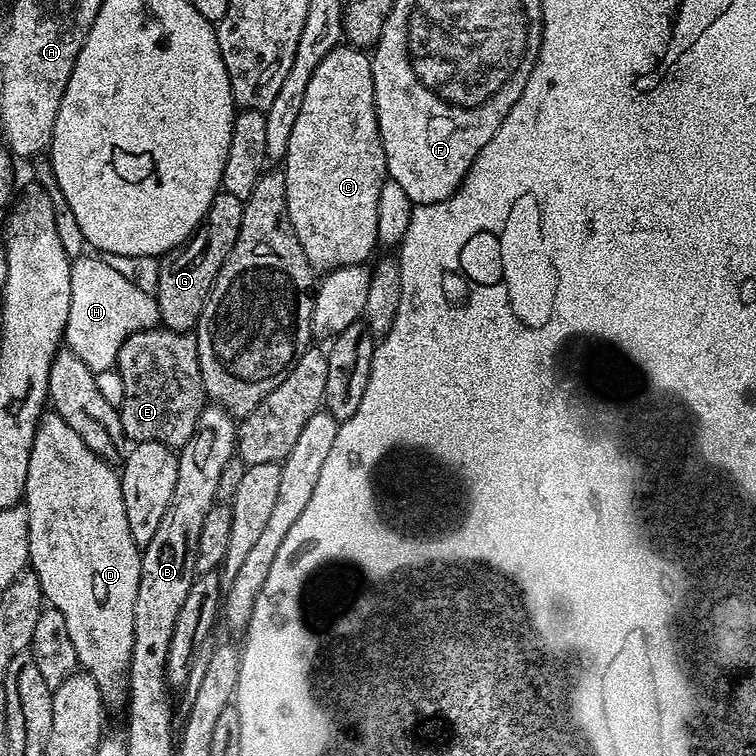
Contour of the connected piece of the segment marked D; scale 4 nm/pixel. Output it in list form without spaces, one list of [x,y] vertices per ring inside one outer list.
[[[45,411],[40,418],[40,424],[34,434],[34,446],[32,447],[32,467],[30,469],[30,568],[36,573],[38,582],[44,591],[44,599],[51,607],[62,610],[62,618],[66,618],[66,634],[70,634],[70,642],[74,642],[74,654],[77,665],[89,676],[94,678],[101,691],[101,698],[105,705],[112,706],[126,696],[128,683],[128,667],[130,666],[130,654],[134,646],[134,606],[138,598],[138,582],[140,581],[140,557],[142,550],[134,542],[130,534],[130,522],[126,522],[126,506],[122,498],[122,486],[120,485],[120,473],[109,461],[103,460],[82,438],[78,438],[77,432],[66,426],[62,418],[56,412]]]

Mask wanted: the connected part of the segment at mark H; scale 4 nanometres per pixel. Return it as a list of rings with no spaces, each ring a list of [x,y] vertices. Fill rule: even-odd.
[[[85,254],[72,260],[70,270],[70,314],[64,327],[63,343],[71,349],[94,373],[115,369],[118,350],[122,342],[135,332],[155,328],[160,324],[160,311],[153,294],[138,290],[129,279],[122,278],[117,270],[100,260],[99,255]]]

